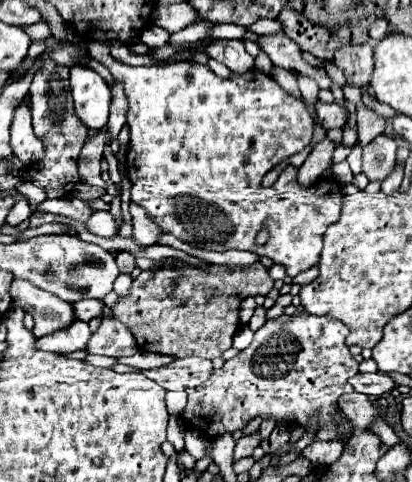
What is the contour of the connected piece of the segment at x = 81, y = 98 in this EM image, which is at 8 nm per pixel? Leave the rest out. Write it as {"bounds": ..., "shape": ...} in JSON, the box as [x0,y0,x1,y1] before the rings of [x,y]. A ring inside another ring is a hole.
{"bounds":[71,66,111,130],"shape":[[[87,66],[71,68],[71,94],[75,102],[77,118],[93,130],[101,130],[107,124],[111,90],[107,82]]]}

